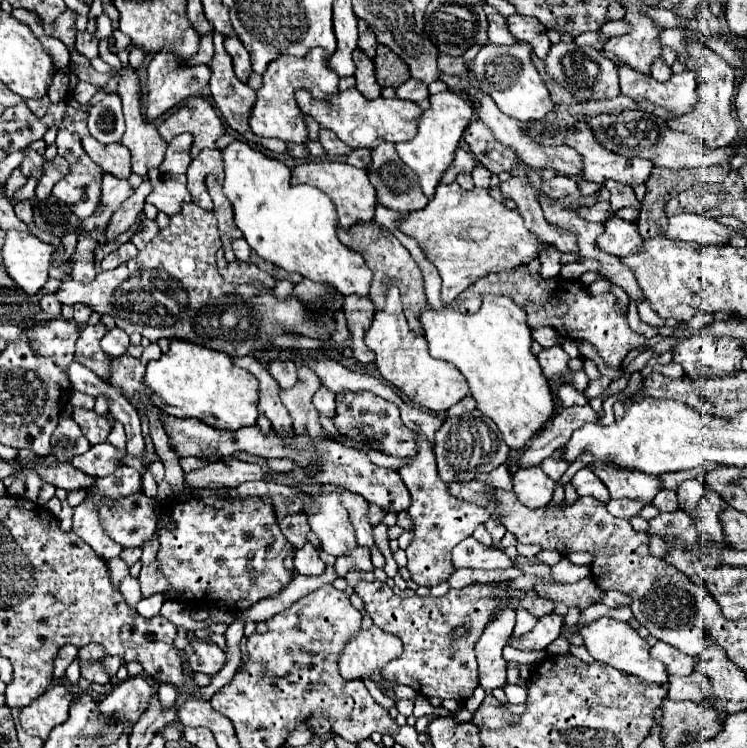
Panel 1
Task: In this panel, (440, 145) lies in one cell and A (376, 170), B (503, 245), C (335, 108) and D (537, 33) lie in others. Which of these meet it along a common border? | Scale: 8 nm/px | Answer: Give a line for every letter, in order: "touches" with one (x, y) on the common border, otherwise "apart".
A: touches (413, 170)
B: touches (435, 191)
C: touches (415, 130)
D: apart

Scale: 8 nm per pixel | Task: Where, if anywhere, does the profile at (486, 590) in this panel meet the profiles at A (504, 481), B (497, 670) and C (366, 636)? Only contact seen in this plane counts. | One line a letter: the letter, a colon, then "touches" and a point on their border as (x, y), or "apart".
A: apart
B: touches (475, 653)
C: touches (399, 640)

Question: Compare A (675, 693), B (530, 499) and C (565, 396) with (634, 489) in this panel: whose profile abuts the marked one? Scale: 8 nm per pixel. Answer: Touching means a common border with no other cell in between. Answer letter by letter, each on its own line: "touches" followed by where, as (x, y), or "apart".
A: apart
B: apart
C: apart

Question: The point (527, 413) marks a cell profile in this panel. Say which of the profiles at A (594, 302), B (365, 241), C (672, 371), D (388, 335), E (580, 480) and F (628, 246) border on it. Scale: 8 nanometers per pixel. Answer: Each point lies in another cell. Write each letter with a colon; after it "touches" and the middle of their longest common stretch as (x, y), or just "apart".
A: touches (500, 295)
B: touches (420, 320)
C: apart
D: touches (448, 363)
E: apart
F: apart

